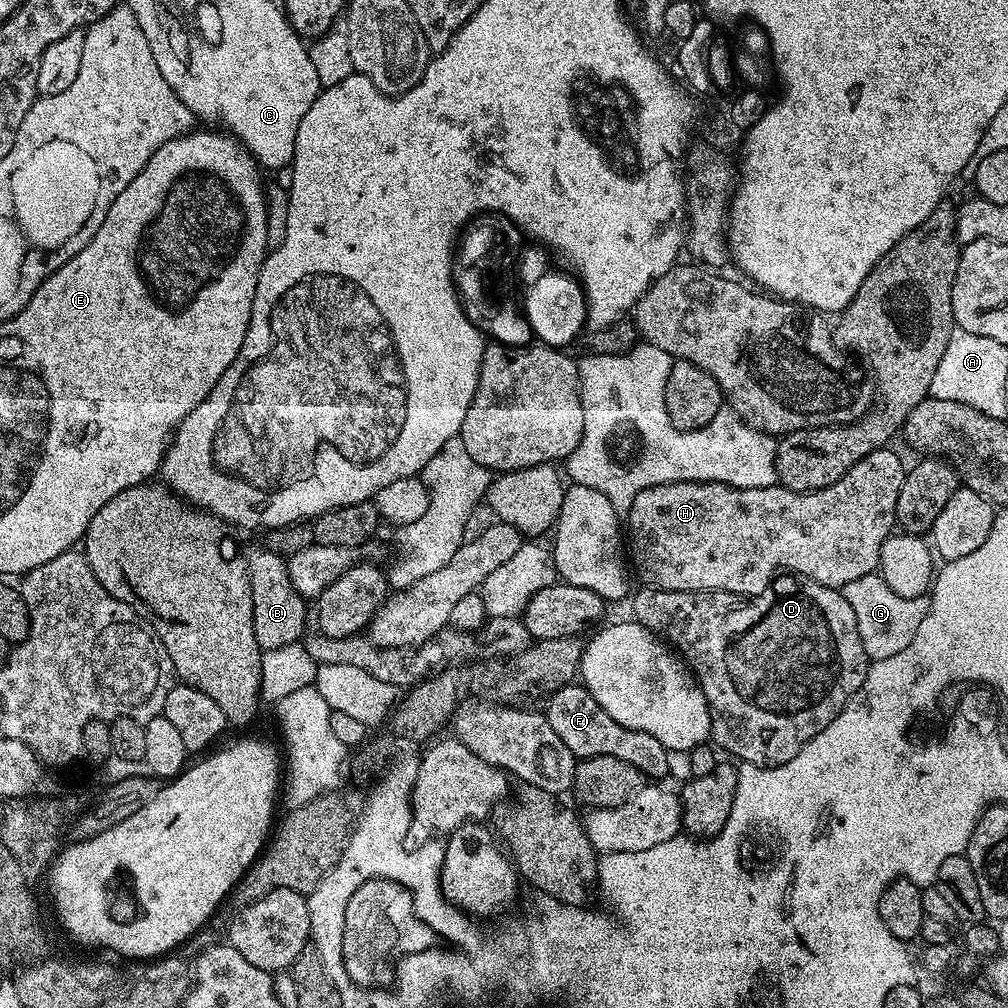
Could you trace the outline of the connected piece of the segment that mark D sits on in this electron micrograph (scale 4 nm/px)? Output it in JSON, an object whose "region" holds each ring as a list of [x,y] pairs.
{"region":[[[780,574],[769,583],[766,590],[762,590],[756,596],[747,598],[736,596],[732,592],[667,592],[647,586],[640,586],[631,593],[632,612],[635,623],[648,628],[661,640],[674,646],[675,651],[686,661],[691,673],[696,678],[702,694],[708,703],[710,710],[710,722],[712,723],[711,739],[717,749],[729,752],[737,761],[745,764],[753,764],[759,768],[773,768],[779,764],[790,762],[806,742],[810,742],[830,722],[834,722],[837,714],[846,706],[846,702],[862,686],[862,682],[868,673],[869,659],[864,653],[862,639],[859,638],[858,622],[855,620],[854,610],[847,602],[840,590],[827,588],[813,580],[807,580],[804,576],[795,574]]]}

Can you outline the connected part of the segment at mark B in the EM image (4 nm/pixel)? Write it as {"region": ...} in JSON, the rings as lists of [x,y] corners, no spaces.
{"region":[[[257,546],[252,553],[247,553],[248,577],[250,590],[254,598],[254,638],[265,652],[290,646],[305,635],[304,623],[309,623],[310,608],[305,597],[298,595],[288,580],[288,566],[285,557],[274,554],[269,548]]]}

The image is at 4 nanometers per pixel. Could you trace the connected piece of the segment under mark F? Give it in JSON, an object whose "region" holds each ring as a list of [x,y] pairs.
{"region":[[[583,683],[563,684],[557,692],[551,693],[547,700],[546,715],[550,726],[577,758],[586,756],[622,758],[622,762],[630,762],[630,766],[637,768],[645,778],[652,779],[653,776],[656,779],[653,781],[660,782],[663,781],[660,779],[668,776],[666,766],[668,748],[662,746],[658,738],[650,738],[650,734],[642,734],[642,730],[630,730],[614,722],[614,718],[610,718],[610,714],[606,714],[606,710],[602,710],[602,706],[594,702],[590,690],[585,688]]]}

